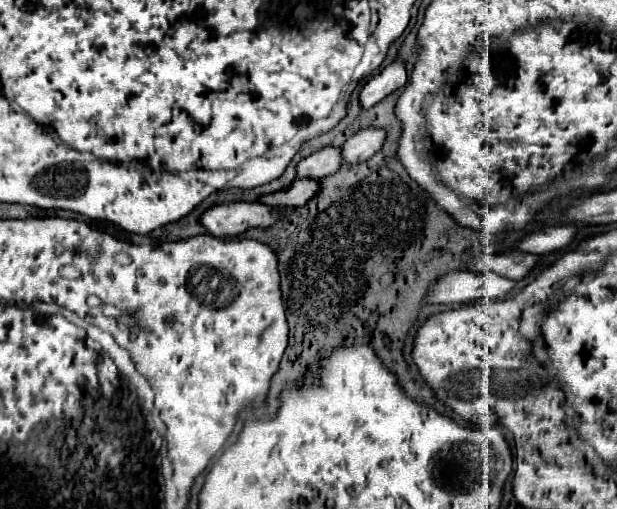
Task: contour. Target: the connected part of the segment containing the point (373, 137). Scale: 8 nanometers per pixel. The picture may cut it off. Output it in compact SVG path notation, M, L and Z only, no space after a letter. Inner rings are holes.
M364 127L358 133L354 133L346 143L342 145L342 157L346 163L362 163L370 159L376 151L382 149L386 141L386 131L380 127Z

